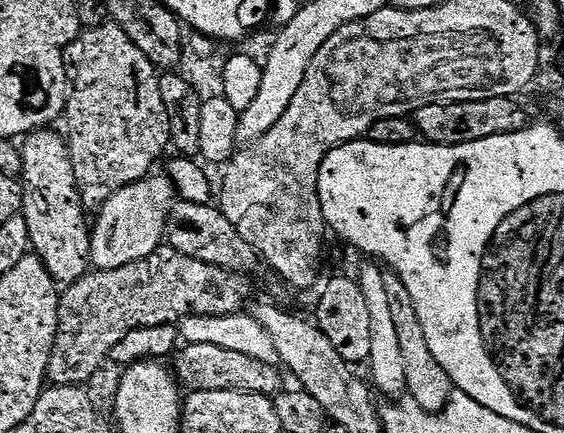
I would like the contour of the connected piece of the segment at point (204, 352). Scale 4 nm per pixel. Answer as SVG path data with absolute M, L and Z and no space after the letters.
M186 344L177 349L173 360L172 371L179 385L187 393L236 390L244 394L260 394L273 398L284 388L283 373L278 364L260 362L257 358L251 358L249 354L239 354L237 350L223 350L220 346L211 344Z

